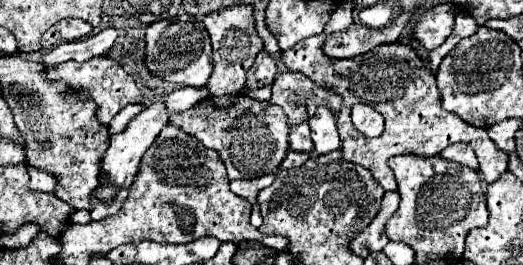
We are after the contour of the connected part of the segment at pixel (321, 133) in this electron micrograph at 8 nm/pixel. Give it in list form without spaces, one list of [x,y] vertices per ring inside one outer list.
[[[325,107],[317,109],[315,115],[309,119],[309,127],[311,127],[313,143],[315,143],[313,153],[323,155],[323,153],[331,153],[341,147],[339,133],[335,129],[335,115],[329,109]]]

